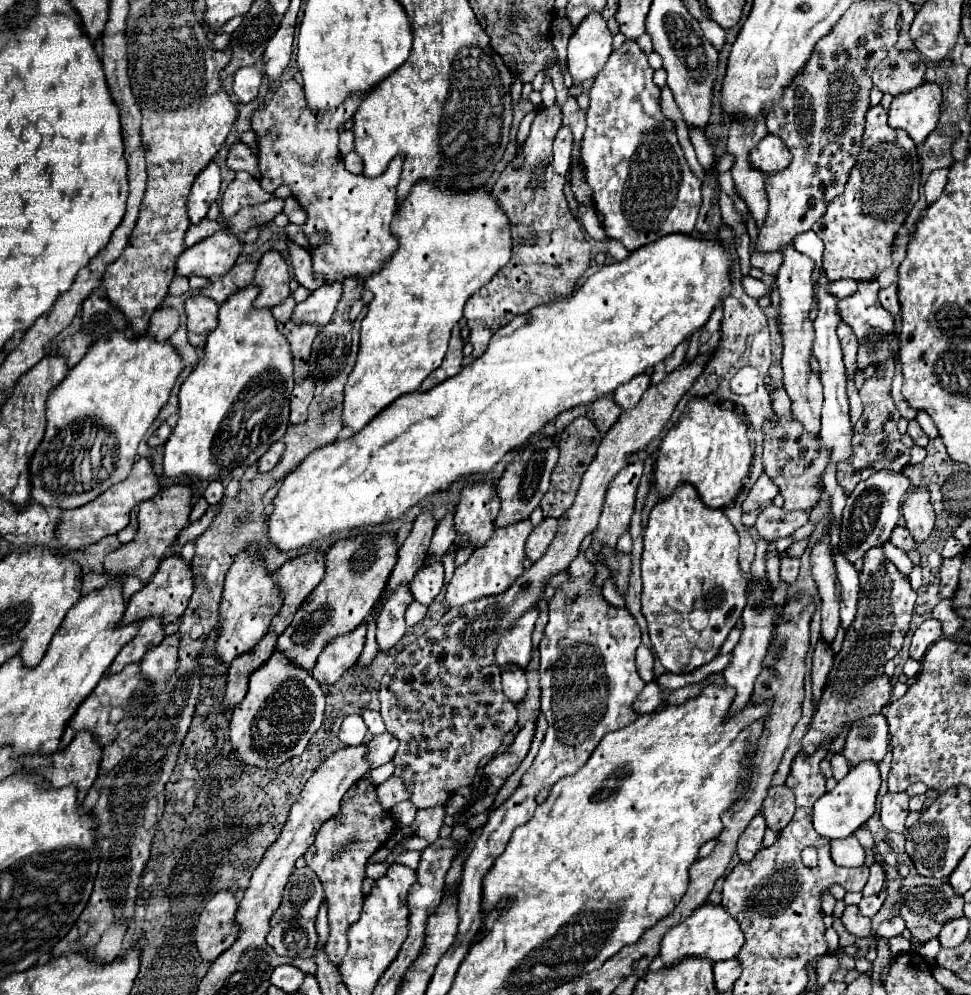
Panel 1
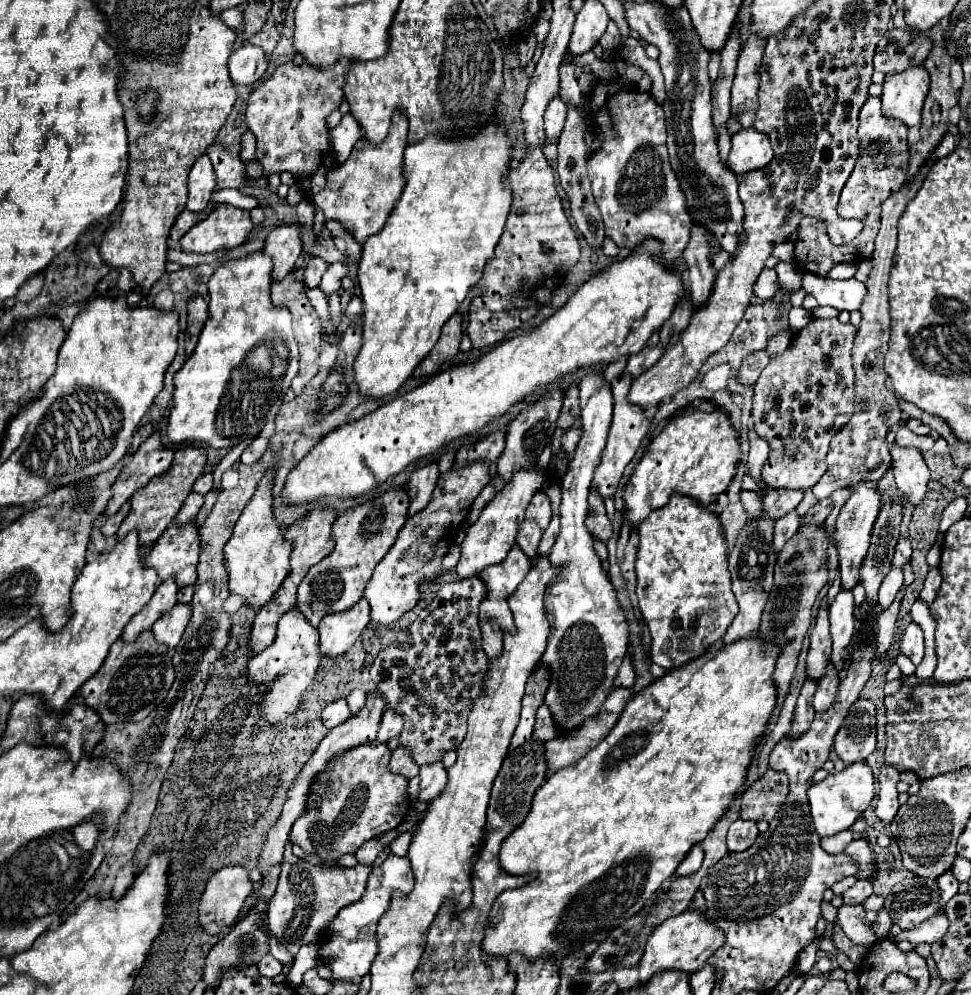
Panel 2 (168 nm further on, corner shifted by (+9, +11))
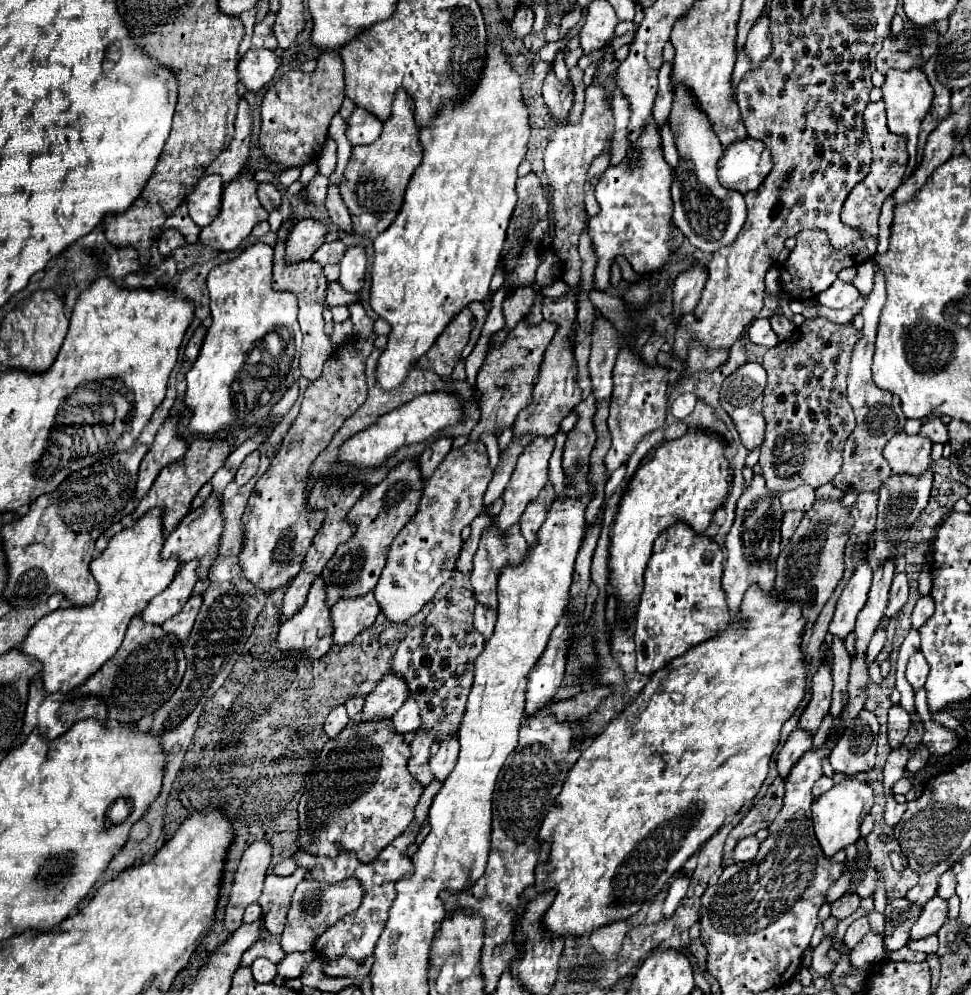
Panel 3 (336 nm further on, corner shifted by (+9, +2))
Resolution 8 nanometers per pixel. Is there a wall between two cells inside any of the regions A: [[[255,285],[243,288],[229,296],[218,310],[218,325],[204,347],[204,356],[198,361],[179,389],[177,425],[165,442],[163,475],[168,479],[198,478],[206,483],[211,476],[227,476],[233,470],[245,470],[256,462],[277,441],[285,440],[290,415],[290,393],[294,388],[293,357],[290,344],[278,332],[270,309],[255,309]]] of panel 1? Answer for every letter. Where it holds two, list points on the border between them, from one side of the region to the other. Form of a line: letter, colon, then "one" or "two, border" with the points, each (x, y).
A: one

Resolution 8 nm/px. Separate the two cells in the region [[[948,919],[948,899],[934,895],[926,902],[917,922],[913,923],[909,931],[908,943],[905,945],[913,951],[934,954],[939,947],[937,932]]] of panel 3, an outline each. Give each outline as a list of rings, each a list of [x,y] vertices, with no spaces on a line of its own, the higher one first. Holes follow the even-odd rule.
[[[934,895],[926,902],[917,922],[913,923],[912,929],[909,931],[909,939],[937,934],[948,919],[948,899],[941,897],[941,895]]]
[[[930,934],[930,936],[918,939],[908,939],[905,944],[910,950],[924,952],[924,954],[934,954],[938,951],[939,938],[937,934]]]

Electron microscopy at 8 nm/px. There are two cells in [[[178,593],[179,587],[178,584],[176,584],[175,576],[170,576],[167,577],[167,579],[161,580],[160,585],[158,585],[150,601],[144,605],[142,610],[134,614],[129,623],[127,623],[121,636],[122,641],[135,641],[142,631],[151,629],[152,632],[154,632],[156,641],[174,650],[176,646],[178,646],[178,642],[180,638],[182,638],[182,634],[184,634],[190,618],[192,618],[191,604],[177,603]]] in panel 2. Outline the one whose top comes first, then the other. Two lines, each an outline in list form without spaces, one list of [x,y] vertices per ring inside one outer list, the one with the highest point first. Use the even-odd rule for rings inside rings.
[[[175,576],[167,577],[161,580],[154,595],[150,601],[144,605],[144,608],[132,616],[126,628],[123,630],[121,639],[125,642],[135,641],[138,635],[144,630],[151,629],[170,609],[177,605],[177,595],[179,593],[178,584],[176,584]]]
[[[177,603],[173,609],[164,613],[151,628],[159,643],[174,650],[192,618],[191,604]]]

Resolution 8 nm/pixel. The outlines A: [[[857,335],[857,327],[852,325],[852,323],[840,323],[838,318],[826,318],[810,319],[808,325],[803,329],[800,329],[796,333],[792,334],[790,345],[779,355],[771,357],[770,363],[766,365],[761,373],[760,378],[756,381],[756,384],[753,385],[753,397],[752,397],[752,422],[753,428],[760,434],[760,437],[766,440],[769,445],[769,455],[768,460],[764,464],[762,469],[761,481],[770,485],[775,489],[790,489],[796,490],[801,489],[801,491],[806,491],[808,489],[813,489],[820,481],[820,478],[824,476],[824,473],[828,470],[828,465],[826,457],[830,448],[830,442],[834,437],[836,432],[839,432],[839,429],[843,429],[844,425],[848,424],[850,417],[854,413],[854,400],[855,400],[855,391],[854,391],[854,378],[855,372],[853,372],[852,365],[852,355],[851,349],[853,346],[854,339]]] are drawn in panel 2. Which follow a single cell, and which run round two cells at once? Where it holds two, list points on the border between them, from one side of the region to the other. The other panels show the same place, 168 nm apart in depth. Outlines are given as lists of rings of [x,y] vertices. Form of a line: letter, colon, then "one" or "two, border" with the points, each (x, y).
A: one

